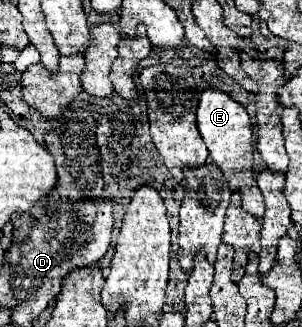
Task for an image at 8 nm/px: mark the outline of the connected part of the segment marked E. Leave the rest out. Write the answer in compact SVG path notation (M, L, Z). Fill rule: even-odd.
M208 88L202 92L200 102L198 102L198 130L200 136L210 152L212 162L222 170L224 178L228 180L229 188L238 192L242 196L242 208L256 216L262 218L264 216L264 200L262 200L262 192L256 186L256 174L254 174L254 160L252 160L252 122L248 118L248 112L244 110L244 106L240 106L238 102L234 102L230 96L226 96L224 92L216 90L216 88Z

